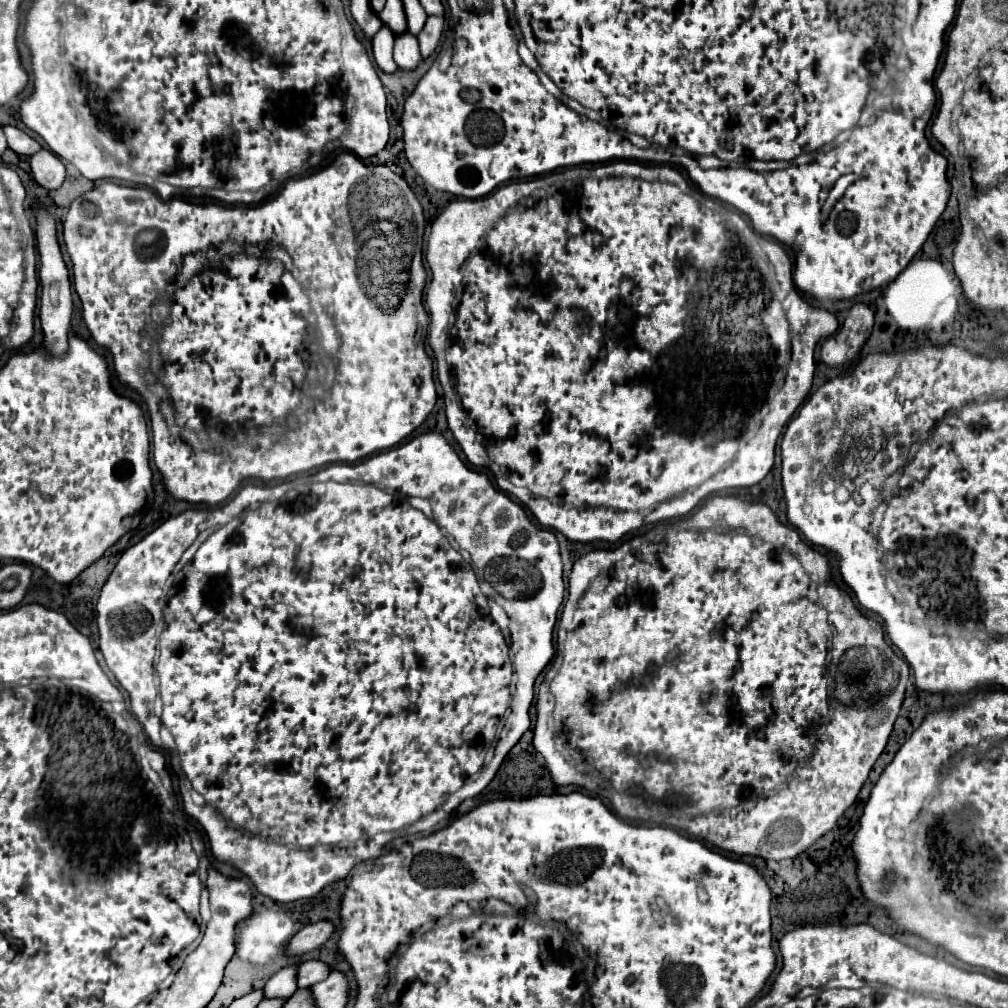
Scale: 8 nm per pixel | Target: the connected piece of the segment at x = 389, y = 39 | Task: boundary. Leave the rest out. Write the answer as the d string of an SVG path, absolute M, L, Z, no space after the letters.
M382 26L376 36L372 38L372 48L374 48L374 60L384 72L394 72L398 66L392 58L392 46L394 46L394 34L388 30L388 26Z

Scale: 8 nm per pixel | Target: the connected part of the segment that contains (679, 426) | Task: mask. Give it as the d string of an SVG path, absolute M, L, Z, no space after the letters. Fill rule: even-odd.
M614 162L592 168L578 166L536 180L510 182L478 200L456 200L432 224L426 252L432 270L426 292L430 310L428 340L436 354L448 426L466 458L474 466L490 468L498 489L514 494L526 504L542 526L554 528L574 542L618 542L644 524L692 512L714 492L758 484L774 466L776 442L782 428L810 394L818 342L832 336L838 328L838 322L830 312L810 306L798 294L792 282L792 262L783 245L756 233L741 214L724 210L724 204L708 200L692 188L694 186L670 166L648 166L638 162ZM544 186L560 186L560 190L548 194L548 198L556 198L556 206L516 206L516 202L528 202L528 198L532 198L536 190L544 190ZM778 288L782 288L780 300L776 296ZM774 300L782 302L788 324L766 324ZM646 420L650 422L650 430L644 430Z

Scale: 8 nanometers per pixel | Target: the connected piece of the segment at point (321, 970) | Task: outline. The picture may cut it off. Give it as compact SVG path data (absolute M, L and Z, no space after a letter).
M308 960L298 966L298 988L314 986L316 982L322 982L324 976L330 974L330 966L322 960Z

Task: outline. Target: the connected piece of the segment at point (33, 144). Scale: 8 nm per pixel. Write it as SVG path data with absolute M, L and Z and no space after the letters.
M4 126L4 134L8 138L8 146L16 152L16 154L24 154L24 156L32 156L40 150L40 144L30 138L26 132L22 132L16 126Z

